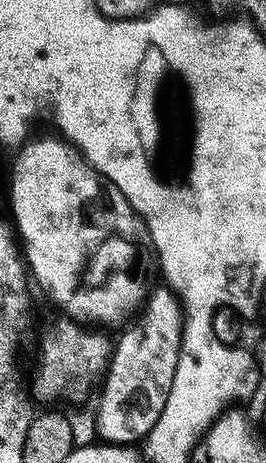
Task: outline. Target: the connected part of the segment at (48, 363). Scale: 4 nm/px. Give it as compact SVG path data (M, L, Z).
M62 320L62 323L59 324L58 330L54 330L51 332L50 335L47 336L46 339L42 342L42 363L38 366L38 375L34 378L34 390L32 386L32 394L35 399L43 398L44 401L50 402L53 400L53 398L67 398L70 402L82 402L85 400L86 397L89 396L90 393L95 390L96 387L105 379L107 369L110 365L110 359L112 357L112 342L110 339L110 342L108 339L105 338L102 334L89 334L87 327L85 325L79 324L73 320Z

